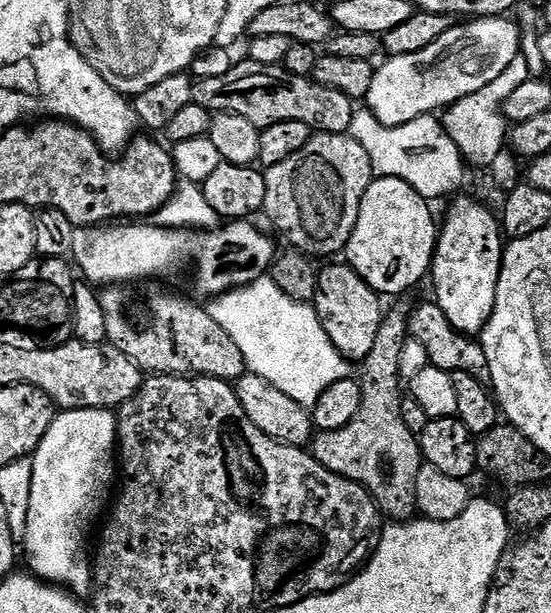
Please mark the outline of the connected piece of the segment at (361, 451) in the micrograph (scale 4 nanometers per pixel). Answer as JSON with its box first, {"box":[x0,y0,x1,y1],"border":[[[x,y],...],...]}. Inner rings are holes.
{"box":[309,302,424,522],"border":[[[395,302],[395,304],[386,309],[383,321],[381,322],[381,330],[377,330],[377,338],[373,345],[373,350],[369,350],[367,357],[358,365],[357,368],[357,379],[361,386],[361,410],[357,410],[357,418],[353,418],[353,422],[349,422],[349,426],[345,426],[341,430],[329,430],[328,432],[319,432],[318,435],[312,439],[309,445],[309,451],[312,456],[315,457],[317,462],[321,462],[321,466],[325,466],[325,470],[333,470],[333,474],[341,474],[341,478],[346,480],[352,480],[360,484],[363,489],[368,492],[371,497],[375,500],[375,505],[379,508],[380,513],[384,517],[390,518],[395,522],[406,522],[416,515],[417,512],[417,474],[424,466],[424,458],[422,452],[419,450],[419,441],[409,430],[409,426],[405,426],[405,421],[401,418],[401,402],[403,401],[405,392],[404,389],[399,389],[401,385],[401,377],[399,375],[400,364],[401,364],[401,346],[405,346],[405,342],[409,339],[409,333],[407,331],[407,322],[411,319],[412,305],[399,304],[403,302]]]}

